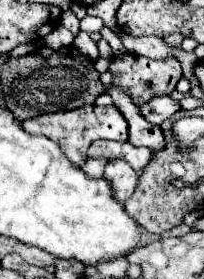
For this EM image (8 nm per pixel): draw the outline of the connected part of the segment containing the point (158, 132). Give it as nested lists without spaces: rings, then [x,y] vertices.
[[[111,84],[111,86],[107,86],[107,94],[111,94],[113,104],[119,108],[119,112],[129,122],[129,142],[133,146],[145,146],[153,152],[165,148],[165,136],[163,136],[161,126],[149,124],[125,92],[121,92],[119,88],[113,88],[113,84]]]

